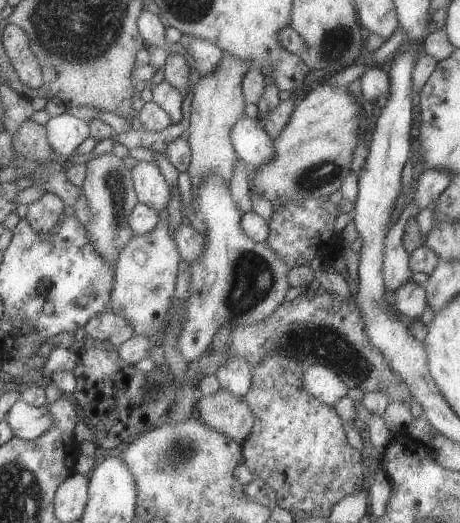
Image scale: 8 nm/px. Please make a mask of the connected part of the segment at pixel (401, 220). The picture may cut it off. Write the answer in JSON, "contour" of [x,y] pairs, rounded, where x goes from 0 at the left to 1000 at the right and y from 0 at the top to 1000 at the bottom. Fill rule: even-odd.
{"contour":[[[898,386],[880,392],[867,417],[841,440],[837,463],[833,463],[833,501],[828,501],[828,524],[841,564],[872,547],[872,539],[885,539],[896,530],[889,516],[889,489],[874,467],[874,449],[880,426],[889,417],[904,415],[911,400]]]}

